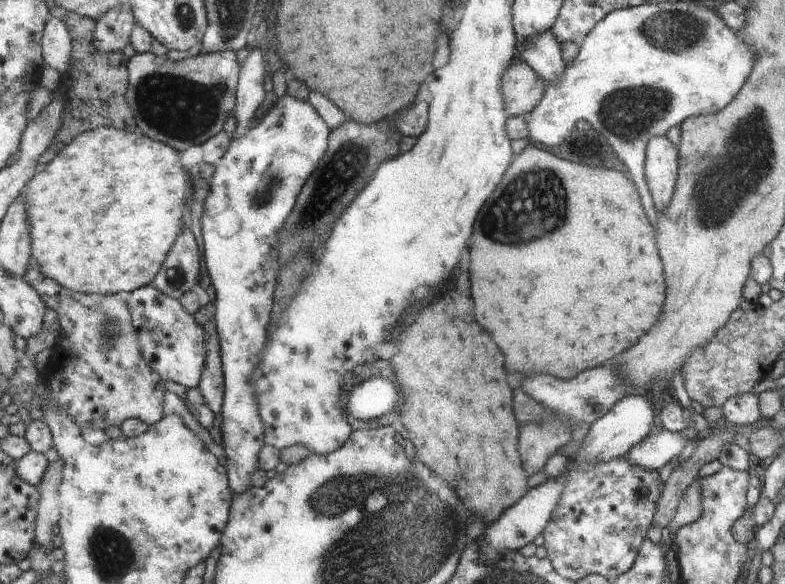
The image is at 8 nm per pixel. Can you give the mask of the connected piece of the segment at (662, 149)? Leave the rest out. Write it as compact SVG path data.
M663 136L652 138L647 146L646 179L656 202L656 210L664 210L672 198L676 184L678 150Z

